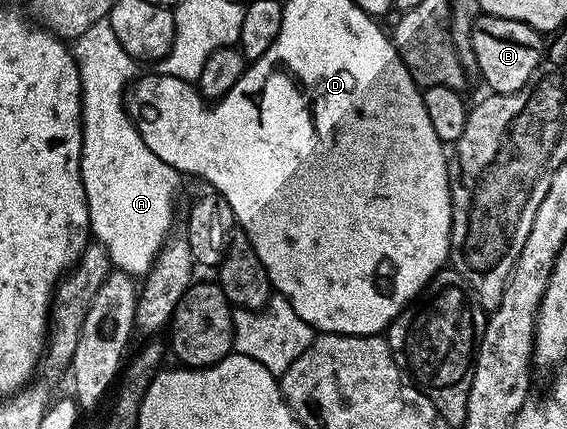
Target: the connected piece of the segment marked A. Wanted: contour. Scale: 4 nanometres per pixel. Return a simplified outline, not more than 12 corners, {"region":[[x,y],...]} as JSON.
{"region":[[108,20],[71,46],[89,228],[148,274],[179,175],[139,136],[139,66]]}

